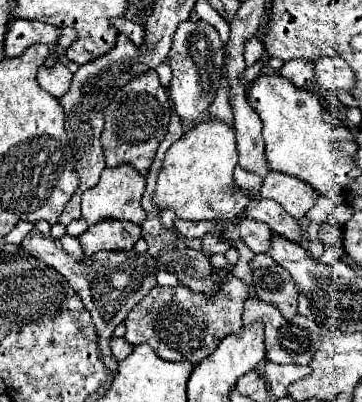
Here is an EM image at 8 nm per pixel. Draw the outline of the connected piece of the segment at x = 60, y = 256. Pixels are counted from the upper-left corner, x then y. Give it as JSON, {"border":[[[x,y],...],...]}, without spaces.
{"border":[[[33,229],[21,241],[21,249],[25,253],[37,257],[39,261],[47,263],[55,271],[59,271],[69,281],[69,285],[79,293],[79,297],[83,299],[83,303],[89,309],[93,323],[97,327],[99,347],[101,347],[105,365],[111,369],[111,373],[115,373],[117,361],[111,357],[111,351],[109,351],[111,333],[119,323],[123,323],[127,313],[151,291],[151,287],[157,285],[155,259],[147,251],[137,253],[135,249],[129,249],[129,251],[97,251],[93,257],[85,257],[85,261],[77,261],[63,249],[59,239],[55,239],[51,235],[43,235],[37,229]]]}

